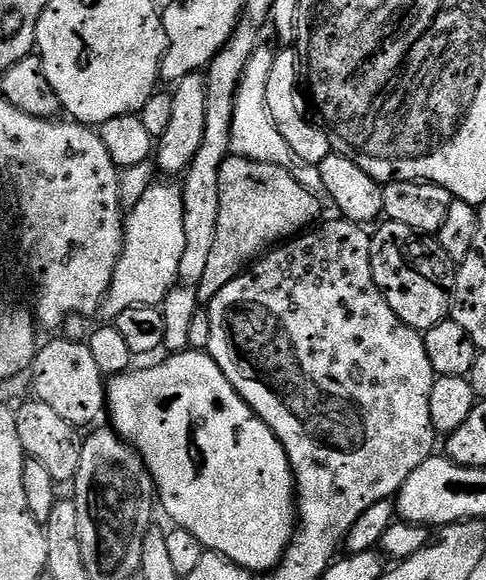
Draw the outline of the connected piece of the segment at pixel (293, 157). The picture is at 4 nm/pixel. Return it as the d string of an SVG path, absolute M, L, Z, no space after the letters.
M261 45L256 48L256 52L250 57L246 65L244 75L240 78L240 87L236 90L236 104L234 105L234 117L232 118L232 128L230 129L231 154L245 159L257 159L270 165L278 165L302 185L310 194L315 195L320 191L326 191L326 184L322 182L322 173L317 164L305 161L303 157L298 157L294 149L290 149L290 144L278 133L278 125L274 125L274 117L266 105L266 81L270 81L270 69L274 69L276 51Z

